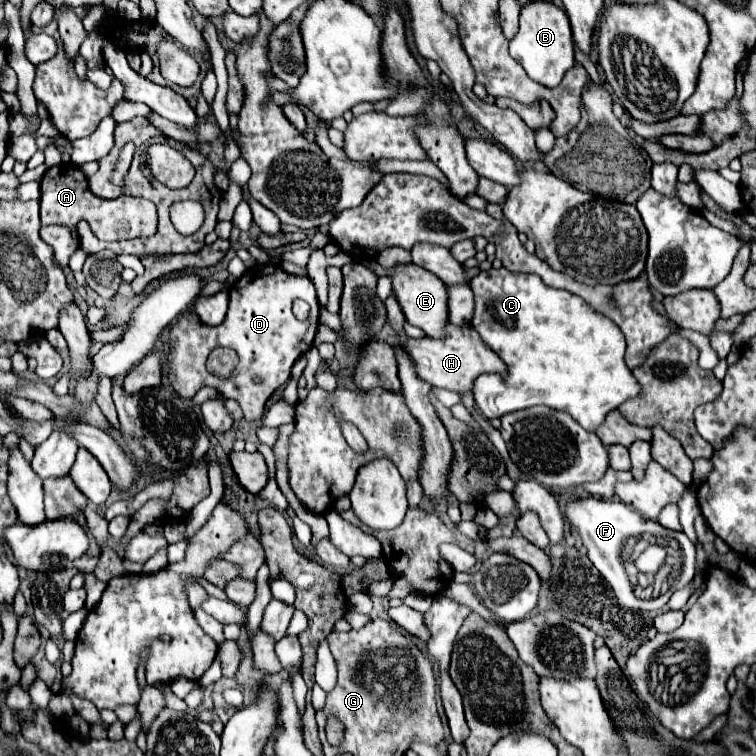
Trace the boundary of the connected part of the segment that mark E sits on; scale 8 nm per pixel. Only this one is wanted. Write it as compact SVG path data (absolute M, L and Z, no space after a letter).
M374 263L372 269L378 275L386 275L386 273L392 275L392 291L394 291L398 303L402 305L402 311L404 311L408 323L420 327L428 337L434 337L434 339L442 339L446 335L448 291L446 291L446 285L440 279L436 279L436 275L432 275L430 271L424 271L422 267L416 267L414 263L410 263L410 265L394 265L390 271L380 269Z

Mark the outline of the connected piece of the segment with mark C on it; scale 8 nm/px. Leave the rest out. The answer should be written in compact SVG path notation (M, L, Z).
M508 269L480 271L472 281L476 299L476 313L472 327L480 333L484 343L504 359L508 373L480 375L474 383L474 401L486 419L502 417L512 411L522 411L534 405L546 405L570 413L586 431L596 431L606 415L618 409L624 401L640 395L640 385L624 363L624 335L622 331L598 311L592 311L578 295L564 289L552 289L540 277L530 273L510 273Z

